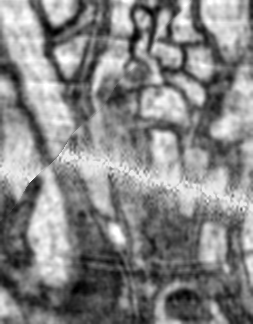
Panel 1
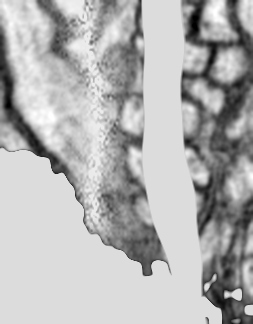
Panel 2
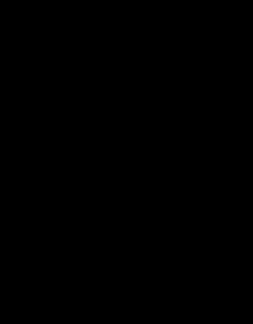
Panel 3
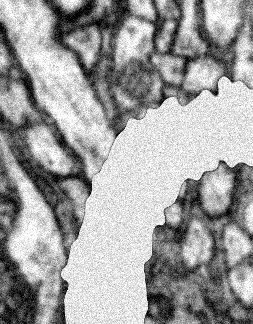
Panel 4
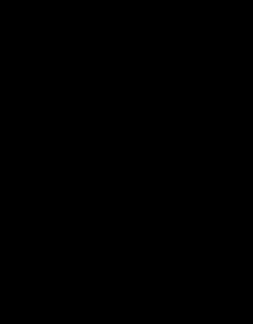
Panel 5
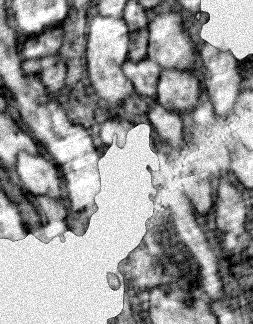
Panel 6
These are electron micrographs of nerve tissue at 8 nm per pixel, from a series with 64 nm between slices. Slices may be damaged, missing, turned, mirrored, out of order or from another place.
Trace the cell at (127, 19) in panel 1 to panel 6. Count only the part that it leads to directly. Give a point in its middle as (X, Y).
(111, 2)

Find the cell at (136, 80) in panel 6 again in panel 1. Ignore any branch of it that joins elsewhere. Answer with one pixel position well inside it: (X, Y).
(169, 56)

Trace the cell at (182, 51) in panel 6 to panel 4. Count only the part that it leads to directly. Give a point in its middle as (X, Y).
(187, 42)

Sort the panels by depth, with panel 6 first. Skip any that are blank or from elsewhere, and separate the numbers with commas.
6, 4, 2, 1

